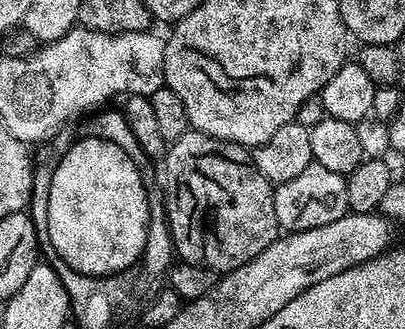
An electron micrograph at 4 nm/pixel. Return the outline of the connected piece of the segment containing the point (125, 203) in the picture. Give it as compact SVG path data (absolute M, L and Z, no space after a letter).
M82 136L51 174L51 191L47 206L47 231L55 251L75 272L95 277L109 277L131 267L140 258L149 234L149 191L144 189L139 169L122 147L107 139Z

